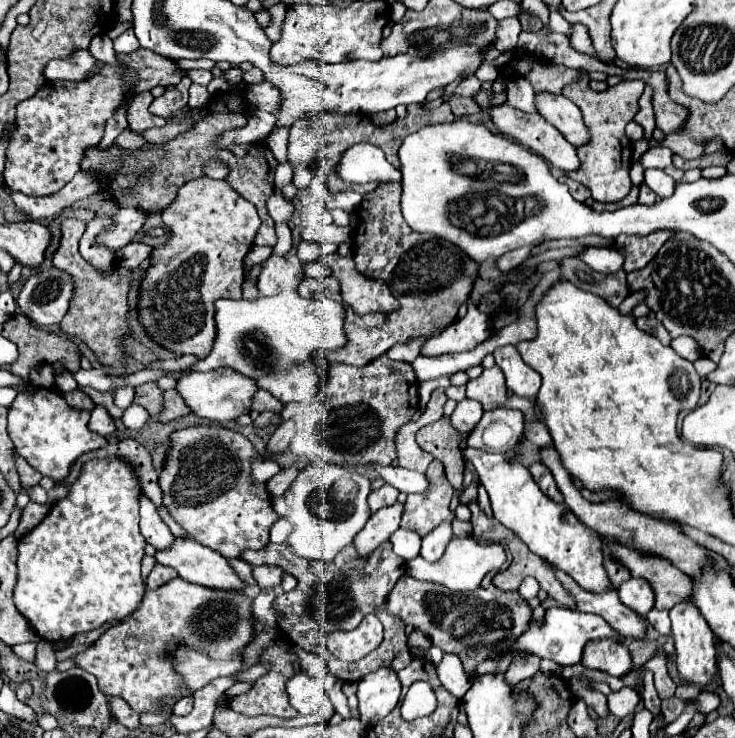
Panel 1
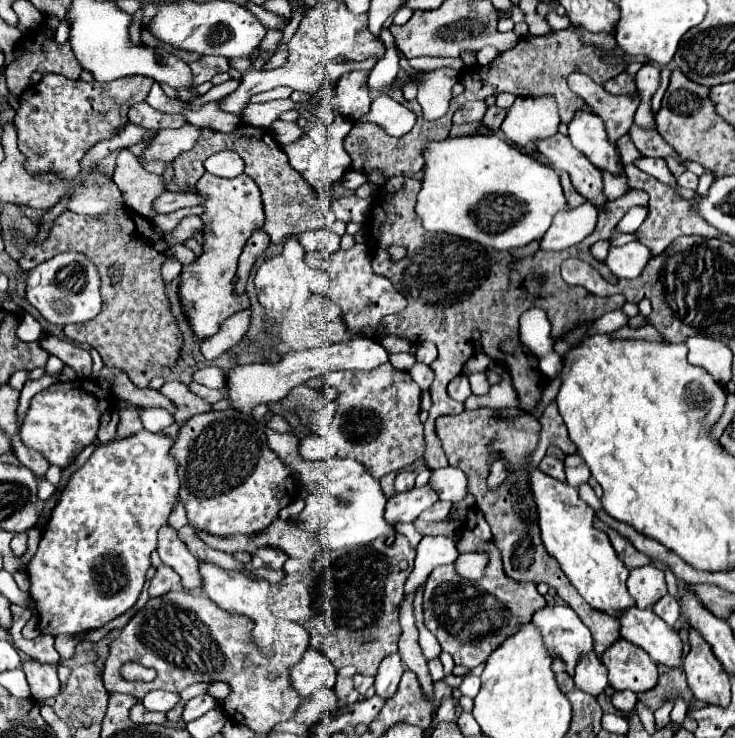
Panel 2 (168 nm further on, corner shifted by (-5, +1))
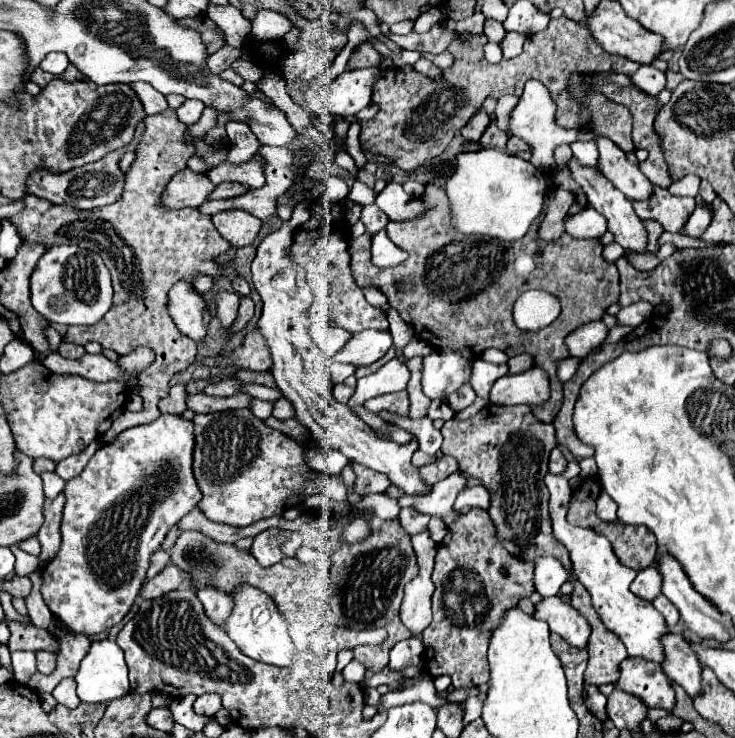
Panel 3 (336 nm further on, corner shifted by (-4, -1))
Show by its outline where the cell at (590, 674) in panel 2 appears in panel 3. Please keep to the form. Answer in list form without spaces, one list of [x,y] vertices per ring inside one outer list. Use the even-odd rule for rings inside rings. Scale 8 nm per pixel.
[[[560,595],[544,597],[534,611],[536,619],[544,619],[550,625],[552,633],[558,633],[574,647],[586,647],[590,637],[590,625],[578,611],[564,601]]]

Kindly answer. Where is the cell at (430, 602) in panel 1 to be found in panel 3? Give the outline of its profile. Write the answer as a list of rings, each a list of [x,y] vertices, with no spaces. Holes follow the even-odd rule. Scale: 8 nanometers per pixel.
[[[470,509],[468,513],[460,513],[454,523],[450,523],[448,533],[438,549],[436,555],[436,565],[432,573],[432,581],[436,585],[434,597],[432,597],[432,611],[434,619],[432,623],[424,629],[424,645],[426,645],[426,665],[424,669],[428,671],[430,677],[440,677],[448,675],[452,679],[452,687],[460,689],[472,689],[480,687],[482,683],[488,683],[490,673],[488,673],[488,663],[486,663],[486,651],[488,651],[488,639],[492,629],[502,621],[504,613],[512,609],[518,599],[530,597],[534,591],[534,565],[526,563],[518,557],[512,559],[512,555],[494,539],[494,523],[484,509]]]

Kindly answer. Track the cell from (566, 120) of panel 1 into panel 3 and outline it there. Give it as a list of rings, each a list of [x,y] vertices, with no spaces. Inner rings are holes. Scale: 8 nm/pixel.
[[[598,137],[596,145],[600,151],[600,169],[616,189],[632,201],[650,199],[650,195],[654,195],[650,179],[638,169],[638,165],[632,165],[626,159],[626,153],[622,153],[618,145],[614,145],[608,137]]]

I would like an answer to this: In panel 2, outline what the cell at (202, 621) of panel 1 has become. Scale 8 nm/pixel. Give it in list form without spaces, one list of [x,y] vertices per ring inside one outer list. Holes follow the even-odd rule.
[[[127,661],[121,665],[121,677],[129,679],[129,681],[153,681],[155,671],[137,661]]]

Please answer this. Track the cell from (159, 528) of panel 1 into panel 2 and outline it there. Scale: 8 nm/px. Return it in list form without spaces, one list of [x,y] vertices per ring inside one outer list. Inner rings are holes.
[[[163,525],[159,529],[159,545],[157,553],[165,565],[181,575],[181,583],[185,591],[193,591],[201,587],[201,577],[197,573],[197,559],[189,553],[187,545],[179,539],[177,531],[171,525]]]

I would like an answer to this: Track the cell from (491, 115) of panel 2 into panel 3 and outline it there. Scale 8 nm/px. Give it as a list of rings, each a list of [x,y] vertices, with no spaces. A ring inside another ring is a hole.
[[[494,123],[488,125],[486,133],[482,135],[480,139],[480,147],[496,147],[496,149],[506,149],[506,141],[508,141],[508,135],[504,131],[500,131]]]

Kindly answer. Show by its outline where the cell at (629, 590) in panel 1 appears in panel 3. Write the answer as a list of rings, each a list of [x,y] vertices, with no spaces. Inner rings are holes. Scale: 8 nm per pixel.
[[[650,565],[644,571],[638,571],[636,579],[630,585],[630,591],[640,599],[654,601],[660,593],[660,587],[662,587],[662,577],[660,577],[658,569],[654,565]]]

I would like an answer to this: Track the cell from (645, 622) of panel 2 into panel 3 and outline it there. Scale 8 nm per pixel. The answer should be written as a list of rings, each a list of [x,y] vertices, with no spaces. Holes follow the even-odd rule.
[[[670,633],[662,639],[666,647],[666,661],[662,665],[664,673],[684,687],[684,691],[694,699],[702,695],[702,663],[698,661],[696,653],[688,647],[686,639],[678,633]]]

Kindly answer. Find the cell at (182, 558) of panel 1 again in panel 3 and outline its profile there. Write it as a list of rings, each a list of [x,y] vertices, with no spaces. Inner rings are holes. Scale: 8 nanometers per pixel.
[[[250,585],[238,587],[232,595],[234,599],[234,609],[232,615],[228,617],[228,623],[224,625],[224,631],[236,641],[236,645],[252,659],[268,663],[268,665],[278,665],[278,667],[288,667],[292,663],[292,657],[296,655],[296,645],[292,637],[288,635],[288,627],[276,609],[276,603],[260,589],[254,589]]]

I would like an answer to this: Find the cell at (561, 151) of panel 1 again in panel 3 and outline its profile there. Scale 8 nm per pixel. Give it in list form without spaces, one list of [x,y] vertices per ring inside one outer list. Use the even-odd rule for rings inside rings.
[[[574,159],[568,161],[568,169],[572,171],[572,177],[582,185],[590,205],[594,209],[598,209],[606,219],[608,219],[608,231],[614,235],[614,239],[624,247],[624,249],[630,249],[630,251],[636,251],[636,253],[644,253],[646,251],[646,245],[648,245],[648,231],[642,223],[642,219],[634,213],[634,207],[630,203],[630,199],[626,195],[622,195],[622,191],[618,191],[610,181],[606,181],[602,175],[598,175],[596,171],[590,171],[588,167],[580,167]]]

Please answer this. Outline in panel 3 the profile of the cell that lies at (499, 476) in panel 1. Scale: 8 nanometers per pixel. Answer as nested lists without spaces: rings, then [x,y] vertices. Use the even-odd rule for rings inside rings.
[[[548,473],[544,481],[546,481],[546,487],[550,491],[550,517],[552,517],[554,537],[568,547],[570,559],[572,559],[572,565],[574,565],[574,575],[590,591],[592,603],[594,603],[596,611],[600,613],[602,621],[606,623],[606,627],[612,633],[616,633],[626,643],[626,649],[632,657],[642,657],[642,659],[648,659],[648,661],[664,663],[662,637],[666,633],[670,633],[670,629],[650,601],[638,599],[628,589],[632,579],[636,577],[636,571],[624,567],[618,561],[618,557],[612,551],[610,541],[604,535],[598,535],[596,531],[590,531],[590,529],[574,527],[566,521],[568,503],[570,503],[570,497],[572,497],[572,489],[568,485],[568,479],[564,479],[562,475]]]

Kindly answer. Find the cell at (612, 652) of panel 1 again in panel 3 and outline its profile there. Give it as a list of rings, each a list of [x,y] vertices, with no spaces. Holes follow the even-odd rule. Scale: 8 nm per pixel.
[[[630,657],[620,665],[620,681],[616,685],[622,691],[642,699],[648,709],[660,707],[672,711],[676,705],[672,683],[660,663]]]

